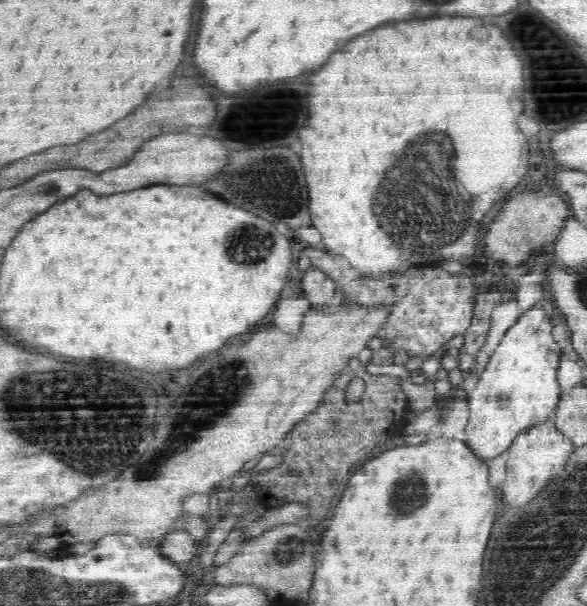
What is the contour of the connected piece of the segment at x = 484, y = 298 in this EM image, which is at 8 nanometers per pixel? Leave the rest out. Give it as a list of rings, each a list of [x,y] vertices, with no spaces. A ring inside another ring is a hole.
[[[479,288],[479,296],[476,300],[474,306],[474,313],[469,326],[464,330],[464,344],[460,348],[460,369],[468,370],[473,367],[475,360],[477,359],[478,352],[485,346],[486,340],[488,337],[488,332],[490,326],[492,324],[492,311],[495,306],[501,299],[501,294],[499,294],[499,290],[495,290],[495,288],[491,288],[491,290],[487,289],[483,294],[481,294],[481,288]]]

